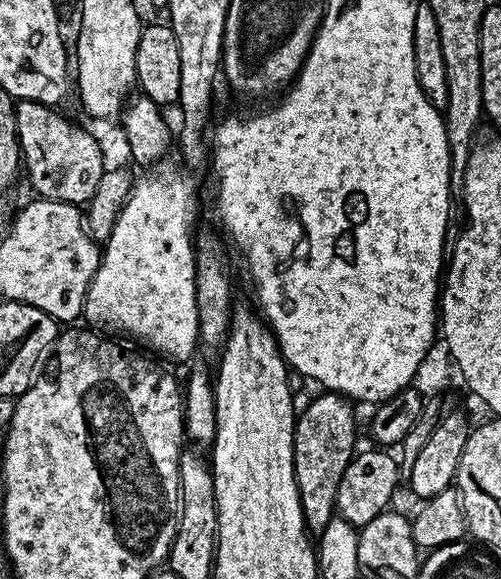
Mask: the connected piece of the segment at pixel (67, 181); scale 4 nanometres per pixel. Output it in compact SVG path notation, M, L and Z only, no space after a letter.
M16 102L16 135L20 138L22 166L39 197L51 202L88 204L105 170L102 152L88 128L79 130L44 102Z

